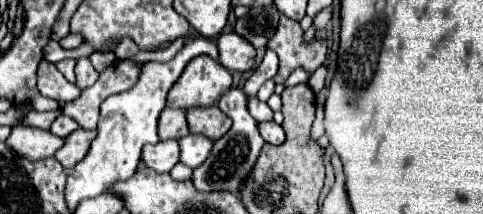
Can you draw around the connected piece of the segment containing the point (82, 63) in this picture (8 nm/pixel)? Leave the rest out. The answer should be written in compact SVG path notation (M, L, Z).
M87 56L77 58L75 74L77 74L77 86L79 86L81 90L85 90L87 86L91 86L91 84L99 78L99 72L93 68L93 64L91 64L91 60L89 60Z

